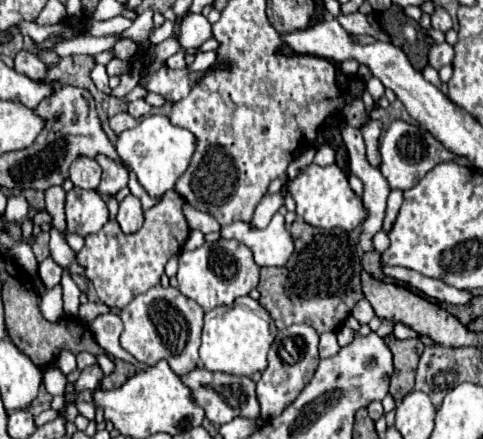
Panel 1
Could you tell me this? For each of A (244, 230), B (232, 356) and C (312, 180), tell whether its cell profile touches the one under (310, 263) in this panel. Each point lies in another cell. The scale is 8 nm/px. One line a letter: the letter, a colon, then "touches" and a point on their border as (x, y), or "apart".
A: touches (291, 254)
B: touches (269, 314)
C: touches (321, 227)

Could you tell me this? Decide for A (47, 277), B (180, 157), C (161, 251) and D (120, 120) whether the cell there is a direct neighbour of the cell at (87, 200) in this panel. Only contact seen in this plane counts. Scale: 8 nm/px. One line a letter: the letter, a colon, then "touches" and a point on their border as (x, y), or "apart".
A: apart
B: apart
C: touches (99, 230)
D: apart

